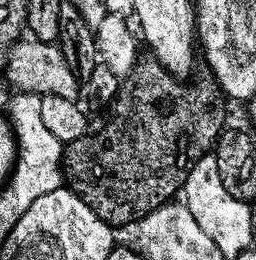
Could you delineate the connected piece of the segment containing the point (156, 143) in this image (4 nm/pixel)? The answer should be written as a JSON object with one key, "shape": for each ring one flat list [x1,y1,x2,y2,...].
{"shape":[[146,54,135,60,134,69,127,76,121,77,121,84,118,88,117,97,112,104,114,109,114,117,107,122,103,128,98,128,91,131,89,134,76,138,72,142,64,145,62,150,62,175,65,183,68,185,71,192,75,192,92,211,100,217,100,219,109,224,111,228,121,229,121,224,133,225,135,222,142,220,152,210,156,210,162,204,169,204,175,199,174,196,183,191,186,187,186,179,192,170,192,166,196,166,196,162,200,157,207,155,218,143,218,136,223,128,227,127,226,120,226,104,228,105,227,97,224,95,221,88,218,86,218,81,213,78,205,78,206,80,198,80,195,84,186,84,185,79,172,75,164,68,159,60,155,60,153,55]]}

